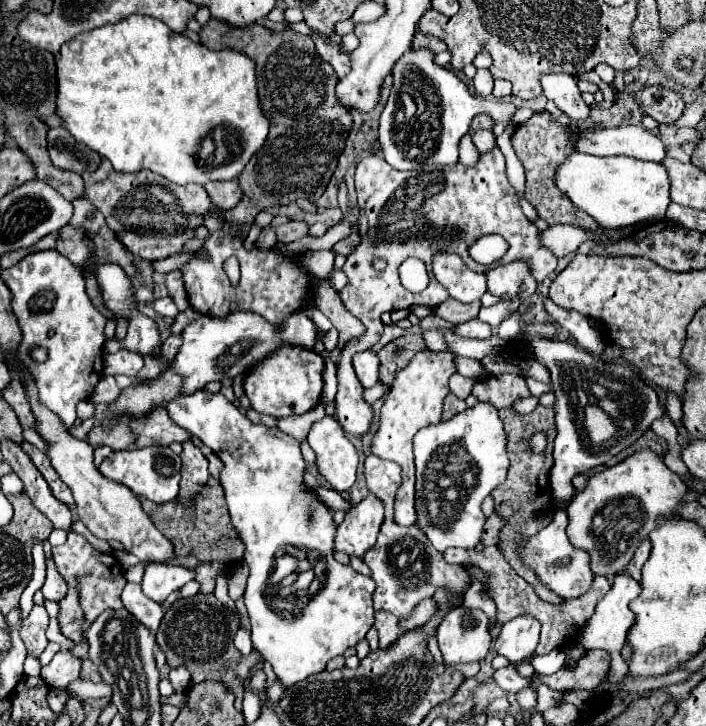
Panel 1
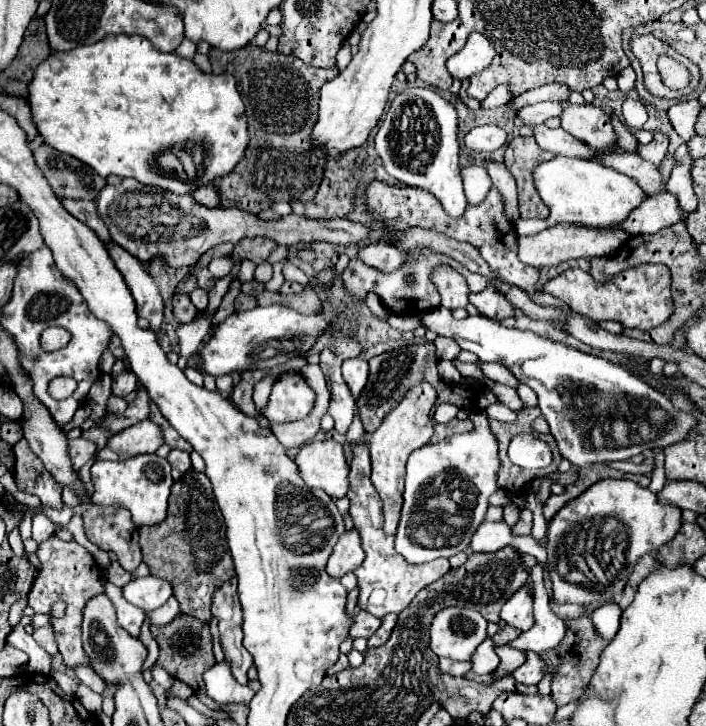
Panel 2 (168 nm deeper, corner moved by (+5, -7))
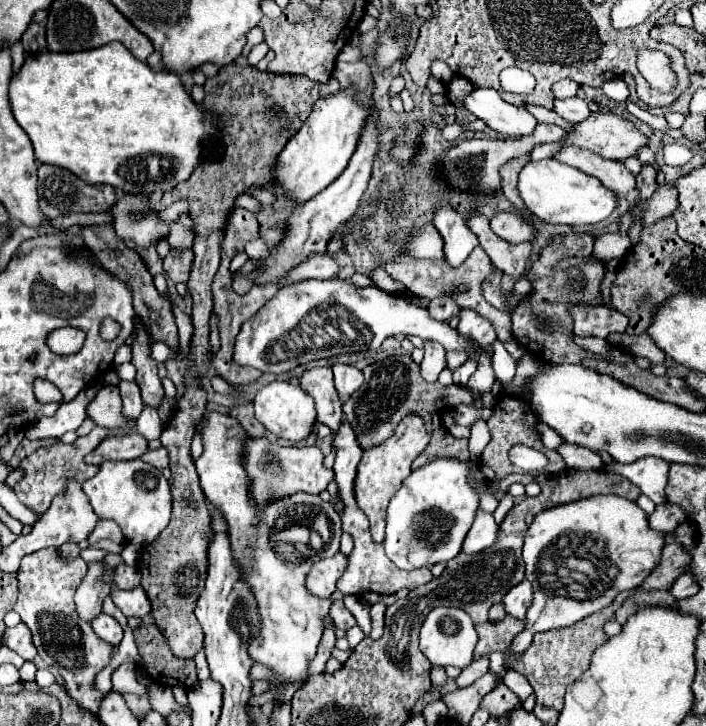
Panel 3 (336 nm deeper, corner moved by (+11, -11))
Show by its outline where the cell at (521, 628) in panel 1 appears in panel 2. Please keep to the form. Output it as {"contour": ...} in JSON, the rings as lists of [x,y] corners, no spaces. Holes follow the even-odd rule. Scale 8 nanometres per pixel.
{"contour":[[[527,585],[515,591],[515,595],[503,605],[501,619],[517,627],[519,631],[527,631],[533,627],[533,597]]]}

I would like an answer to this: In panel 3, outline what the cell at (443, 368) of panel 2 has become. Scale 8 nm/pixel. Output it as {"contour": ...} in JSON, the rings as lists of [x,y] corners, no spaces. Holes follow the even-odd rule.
{"contour":[[[427,341],[425,343],[425,357],[421,361],[421,377],[425,381],[439,381],[441,385],[451,385],[451,371],[445,367],[445,349],[435,343],[435,341]]]}

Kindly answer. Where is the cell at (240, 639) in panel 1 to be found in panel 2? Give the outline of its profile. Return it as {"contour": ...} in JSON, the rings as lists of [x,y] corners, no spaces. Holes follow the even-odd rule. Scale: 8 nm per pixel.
{"contour":[[[225,661],[213,665],[209,671],[205,671],[203,681],[205,681],[207,697],[217,701],[219,705],[227,705],[227,703],[247,705],[251,701],[251,697],[255,695],[251,687],[245,687],[235,681],[235,677],[231,675],[231,667]]]}

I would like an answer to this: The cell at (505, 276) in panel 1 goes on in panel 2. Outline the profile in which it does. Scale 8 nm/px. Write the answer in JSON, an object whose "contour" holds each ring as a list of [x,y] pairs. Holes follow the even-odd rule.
{"contour":[[[485,287],[481,293],[471,293],[469,301],[477,307],[479,315],[495,319],[495,321],[507,319],[507,317],[511,317],[515,313],[511,303],[499,291],[495,291],[491,287]]]}

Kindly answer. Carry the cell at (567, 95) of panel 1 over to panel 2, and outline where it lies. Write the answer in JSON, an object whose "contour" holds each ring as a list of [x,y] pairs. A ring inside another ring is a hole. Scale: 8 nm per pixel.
{"contour":[[[563,105],[563,129],[577,141],[587,143],[595,149],[611,149],[617,143],[617,133],[611,125],[611,115],[601,107],[583,105]]]}

